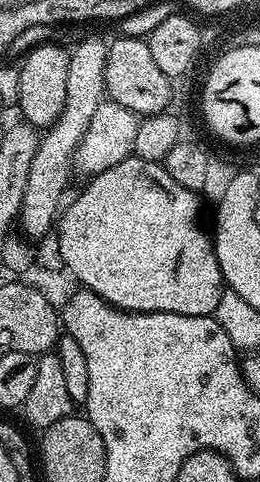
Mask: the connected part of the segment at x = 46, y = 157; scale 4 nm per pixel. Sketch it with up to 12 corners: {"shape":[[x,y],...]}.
{"shape":[[106,41],[67,59],[59,119],[42,131],[18,225],[52,233],[75,150],[105,101]]}

